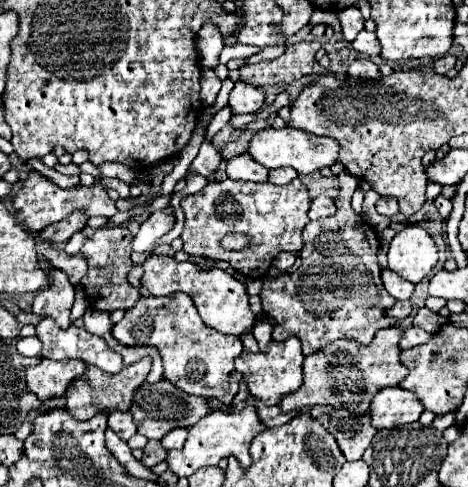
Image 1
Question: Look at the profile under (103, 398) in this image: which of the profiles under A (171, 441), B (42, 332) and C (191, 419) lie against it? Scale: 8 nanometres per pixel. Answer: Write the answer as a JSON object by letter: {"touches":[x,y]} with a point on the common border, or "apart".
{"A":"apart","B":{"touches":[103,371]},"C":{"touches":[133,395]}}

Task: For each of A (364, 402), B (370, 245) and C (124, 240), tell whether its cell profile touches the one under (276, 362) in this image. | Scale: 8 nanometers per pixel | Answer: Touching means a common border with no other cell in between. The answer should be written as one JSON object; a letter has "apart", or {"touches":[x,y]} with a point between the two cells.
{"A":{"touches":[301,383]},"B":{"touches":[293,336]},"C":"apart"}

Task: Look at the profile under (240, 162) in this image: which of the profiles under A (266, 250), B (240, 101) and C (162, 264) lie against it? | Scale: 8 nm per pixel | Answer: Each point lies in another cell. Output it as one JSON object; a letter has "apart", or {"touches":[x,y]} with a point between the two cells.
{"A":{"touches":[247,180]},"B":"apart","C":"apart"}

